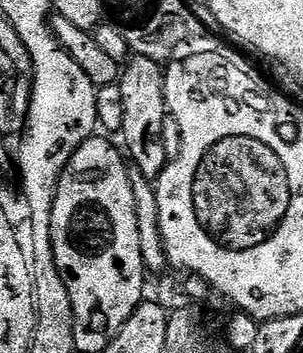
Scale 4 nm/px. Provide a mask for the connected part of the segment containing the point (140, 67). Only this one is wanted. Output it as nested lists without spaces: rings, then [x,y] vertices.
[[[133,55],[124,62],[119,84],[123,91],[123,127],[120,136],[125,137],[124,148],[130,162],[148,181],[156,182],[171,160],[171,149],[165,146],[165,71],[162,62],[152,61],[145,55]]]

